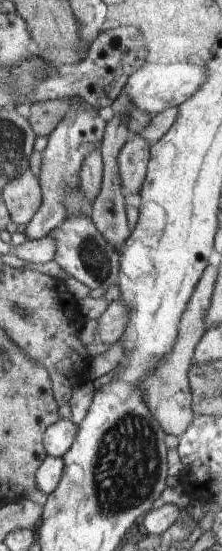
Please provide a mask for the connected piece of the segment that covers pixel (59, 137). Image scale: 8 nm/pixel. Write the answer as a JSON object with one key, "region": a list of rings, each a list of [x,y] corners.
{"region":[[[75,100],[72,111],[48,137],[46,148],[41,151],[42,165],[40,169],[40,183],[42,184],[42,206],[35,217],[27,225],[25,233],[29,240],[38,240],[49,236],[68,217],[66,198],[70,192],[77,192],[81,185],[81,172],[86,157],[92,152],[101,149],[104,133],[108,122],[97,114],[97,109],[79,107]]]}

